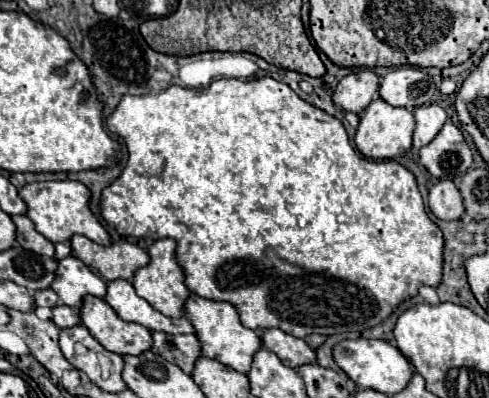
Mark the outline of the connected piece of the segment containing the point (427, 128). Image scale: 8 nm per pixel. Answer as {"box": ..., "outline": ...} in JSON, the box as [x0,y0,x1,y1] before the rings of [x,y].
{"box":[414,105,446,149],"outline":[[[422,105],[414,109],[414,119],[416,119],[416,129],[414,129],[414,147],[420,149],[428,145],[442,125],[446,123],[446,113],[440,105]]]}

